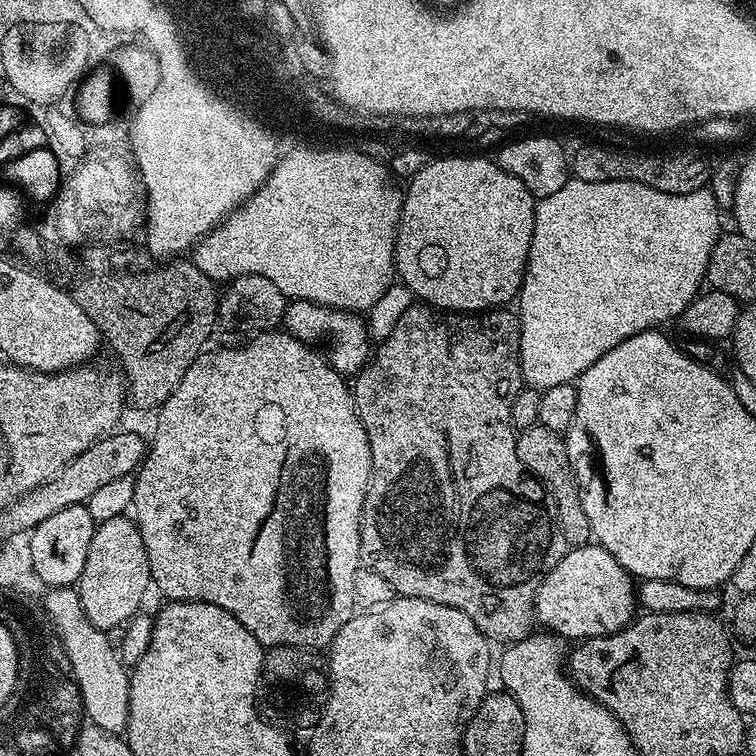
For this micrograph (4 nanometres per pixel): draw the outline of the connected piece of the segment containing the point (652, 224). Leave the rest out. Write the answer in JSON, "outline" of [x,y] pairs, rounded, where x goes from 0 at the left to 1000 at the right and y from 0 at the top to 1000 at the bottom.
{"outline":[[[754,235],[749,241],[749,246],[743,246],[743,251],[738,251],[734,257],[726,259],[716,259],[709,267],[709,282],[706,283],[706,310],[701,320],[701,336],[698,337],[698,356],[693,360],[693,377],[688,381],[685,393],[685,417],[688,419],[688,493],[693,497],[693,508],[700,513],[721,515],[728,511],[743,511],[754,508],[767,501],[769,495],[780,484],[786,484],[786,479],[791,479],[791,474],[796,474],[796,468],[802,468],[807,463],[812,463],[812,458],[817,458],[823,452],[828,452],[828,447],[833,447],[845,439],[856,439],[858,437],[872,435],[873,429],[878,429],[882,423],[903,419],[905,411],[911,402],[921,396],[927,385],[929,377],[933,374],[937,362],[937,348],[939,339],[947,324],[948,315],[955,310],[952,302],[952,275],[947,271],[947,259],[942,254],[937,254],[935,247],[926,249],[921,254],[913,257],[881,257],[876,251],[865,251],[860,246],[849,246],[849,241],[770,241],[769,238]]]}

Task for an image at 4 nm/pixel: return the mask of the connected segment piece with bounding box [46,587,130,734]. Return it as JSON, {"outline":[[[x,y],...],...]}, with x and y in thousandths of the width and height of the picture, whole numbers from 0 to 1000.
{"outline":[[[99,776],[63,778],[61,796],[73,840],[91,868],[94,893],[106,907],[110,946],[135,966],[163,970],[169,960],[172,889],[159,873],[155,853],[143,848],[144,837],[139,832],[127,831],[116,821],[108,807],[106,784]]]}

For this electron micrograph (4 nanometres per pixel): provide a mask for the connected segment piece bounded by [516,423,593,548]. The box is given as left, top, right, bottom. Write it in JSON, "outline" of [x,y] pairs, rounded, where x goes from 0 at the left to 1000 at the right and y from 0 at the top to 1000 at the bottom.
{"outline":[[[710,560],[692,567],[683,579],[683,599],[690,611],[694,624],[708,632],[725,652],[729,671],[735,680],[735,689],[749,712],[753,725],[769,725],[784,713],[780,685],[775,685],[775,675],[770,669],[767,646],[762,640],[762,630],[757,624],[757,604],[751,601],[747,578],[742,573],[728,569]]]}

